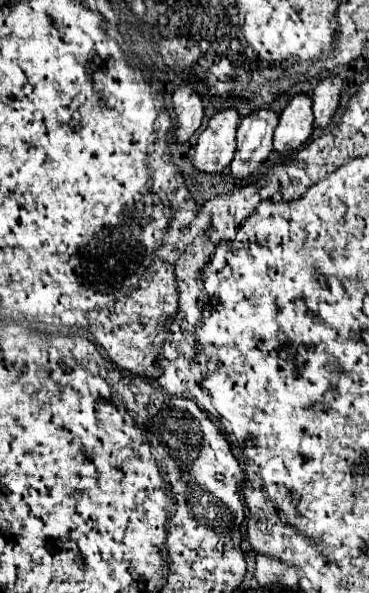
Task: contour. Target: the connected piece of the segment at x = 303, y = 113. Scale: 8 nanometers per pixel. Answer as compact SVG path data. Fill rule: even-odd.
M295 94L289 104L285 106L285 110L281 112L279 116L279 126L275 130L275 136L273 136L273 146L275 150L281 154L281 156L291 156L293 150L299 150L307 138L311 136L313 132L313 122L315 122L315 116L313 116L313 110L311 110L311 96L309 94Z

